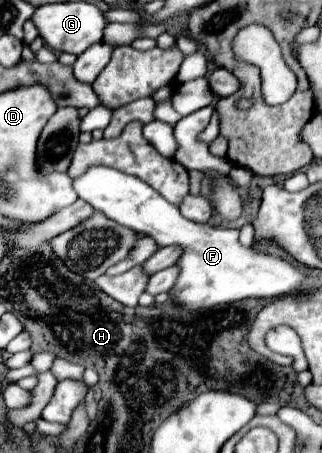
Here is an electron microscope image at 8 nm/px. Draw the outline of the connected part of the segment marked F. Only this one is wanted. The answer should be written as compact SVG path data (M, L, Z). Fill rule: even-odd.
M92 166L86 174L74 180L74 190L94 210L100 210L110 220L150 236L158 246L180 246L182 256L176 262L180 268L178 280L168 292L186 312L208 310L218 304L232 304L244 298L280 298L300 290L304 274L278 256L246 248L238 242L238 230L198 224L184 218L174 204L162 198L152 186L130 174L108 166Z

